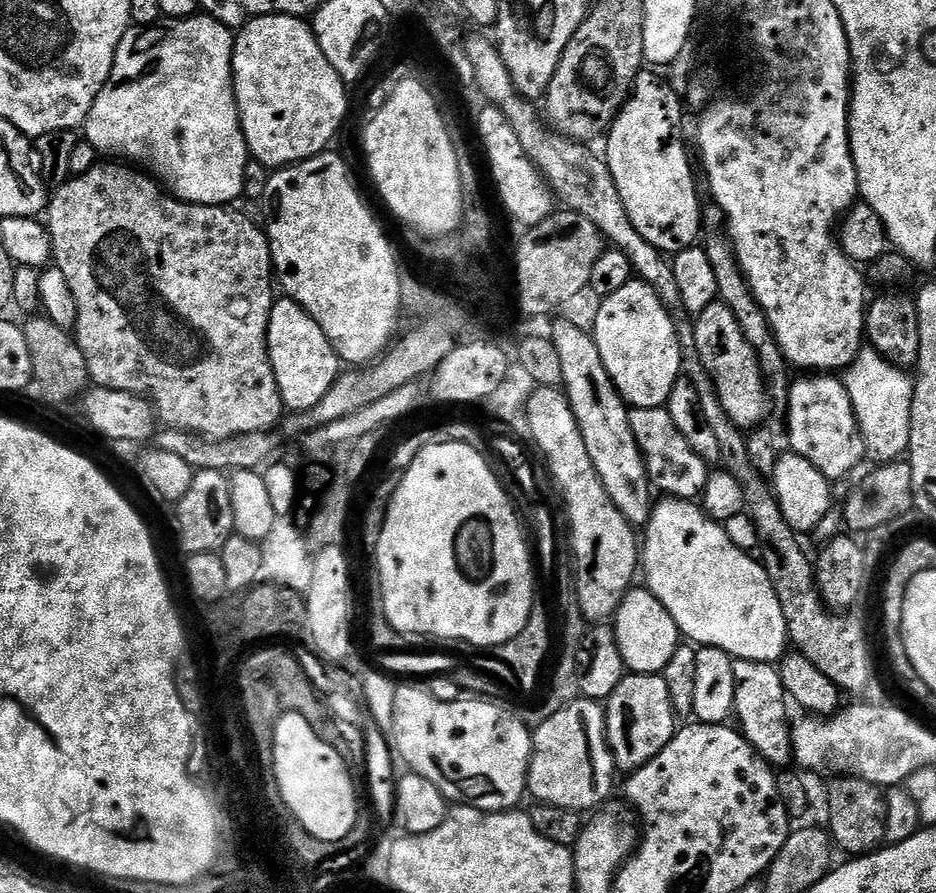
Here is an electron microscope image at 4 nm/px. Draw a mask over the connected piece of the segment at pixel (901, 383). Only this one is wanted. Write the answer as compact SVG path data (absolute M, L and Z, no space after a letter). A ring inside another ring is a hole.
M871 346L861 347L842 379L854 406L856 421L862 434L864 455L873 465L890 464L908 451L914 380L905 369L890 363Z

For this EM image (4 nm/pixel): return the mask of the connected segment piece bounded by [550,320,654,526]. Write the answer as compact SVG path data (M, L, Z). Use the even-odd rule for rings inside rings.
M560 320L553 326L550 339L562 362L563 391L574 410L574 418L584 435L586 450L590 450L590 462L594 462L594 470L598 470L598 478L606 494L610 494L614 506L618 506L620 513L631 524L647 525L652 519L654 507L652 481L648 479L644 456L630 430L629 405L625 404L612 385L606 366L602 366L602 354L598 354L593 333L583 332L568 320Z

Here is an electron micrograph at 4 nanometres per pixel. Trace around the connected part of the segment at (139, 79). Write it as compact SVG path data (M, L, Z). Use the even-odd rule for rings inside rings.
M197 14L195 16L185 16L183 18L176 18L173 19L171 22L160 22L157 23L155 26L151 27L137 27L132 26L129 27L128 32L122 38L122 42L118 46L118 50L116 51L116 57L114 58L114 66L112 67L112 73L108 77L108 79L104 83L104 88L98 94L98 98L94 102L94 106L90 110L90 114L84 119L82 125L82 134L83 139L88 141L96 148L97 153L103 154L104 152L106 155L105 157L108 158L119 158L121 161L127 162L129 165L132 166L139 166L145 173L152 174L152 171L156 171L154 173L155 179L159 181L161 185L171 195L175 196L176 199L184 201L186 204L215 204L217 206L232 206L235 205L237 202L236 199L241 199L244 196L244 179L246 178L246 166L248 165L248 161L250 159L250 153L248 150L248 144L244 140L244 132L240 128L240 115L238 114L238 106L236 105L236 95L234 94L234 86L232 85L232 46L234 43L234 32L229 25L222 23L221 20L217 20L215 16L211 14Z

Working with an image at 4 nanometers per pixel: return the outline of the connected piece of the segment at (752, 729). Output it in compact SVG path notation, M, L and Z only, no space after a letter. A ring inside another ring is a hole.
M733 659L734 682L736 683L736 707L734 709L734 720L739 731L748 739L748 745L758 753L762 759L770 766L776 764L793 763L792 755L792 724L788 720L788 708L790 701L784 694L780 669L776 664L763 664L753 660Z

